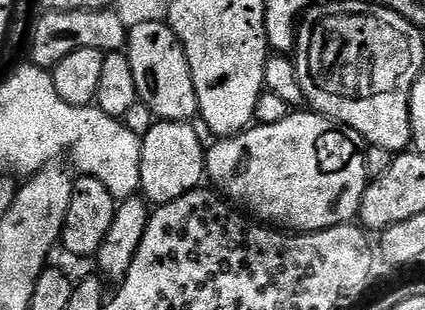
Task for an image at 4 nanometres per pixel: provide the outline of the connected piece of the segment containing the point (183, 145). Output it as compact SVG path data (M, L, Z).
M155 120L148 135L140 138L140 193L151 206L167 205L199 188L206 177L206 149L189 121Z

